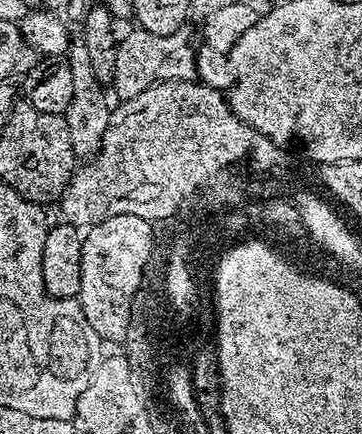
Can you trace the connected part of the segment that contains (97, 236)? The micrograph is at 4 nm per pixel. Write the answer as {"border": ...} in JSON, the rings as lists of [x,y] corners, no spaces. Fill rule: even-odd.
{"border":[[[112,216],[90,226],[84,234],[82,274],[78,301],[83,313],[104,342],[124,342],[125,325],[133,325],[129,313],[129,297],[137,281],[145,281],[149,257],[153,251],[152,222],[135,217]]]}

